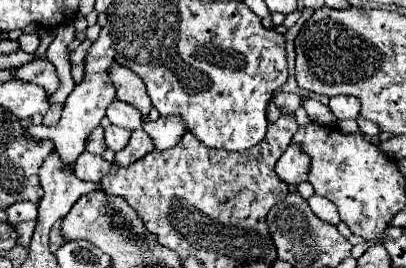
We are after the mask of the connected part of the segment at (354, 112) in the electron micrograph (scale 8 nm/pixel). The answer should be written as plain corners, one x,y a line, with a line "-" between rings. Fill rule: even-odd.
336,96
336,98
330,98
330,110
338,120
358,118
360,100
356,96

